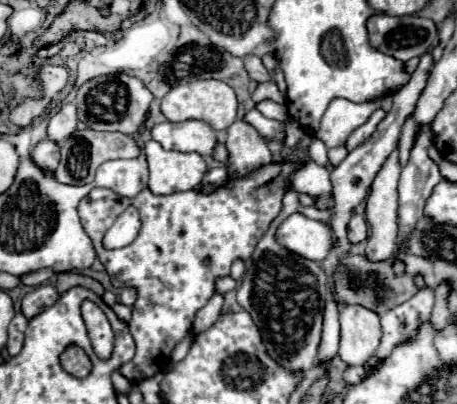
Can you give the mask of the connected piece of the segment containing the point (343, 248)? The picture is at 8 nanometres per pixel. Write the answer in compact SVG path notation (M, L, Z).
M425 53L425 55L421 57L419 67L417 67L415 73L411 75L409 83L403 85L403 87L393 95L393 109L391 109L391 111L385 115L385 119L377 125L375 133L373 133L365 143L361 143L359 147L355 147L353 151L349 151L347 157L345 157L345 159L333 169L333 173L331 173L333 195L335 195L335 209L333 209L333 217L331 217L331 229L333 229L333 237L335 237L335 241L337 241L337 245L331 249L331 253L329 253L327 259L323 261L323 267L325 267L327 275L329 275L329 285L331 285L331 275L333 275L333 271L335 271L337 261L339 261L339 259L349 251L349 247L351 247L349 241L347 241L347 223L349 223L349 217L353 215L353 209L367 197L369 187L371 187L371 181L375 179L375 175L377 175L377 171L381 169L381 165L383 165L383 161L387 159L387 155L395 149L395 145L397 145L397 141L399 141L399 135L401 135L401 127L403 127L407 115L413 113L415 103L417 103L417 99L419 99L419 95L421 95L421 91L423 91L423 87L425 87L425 83L427 83L427 75L429 75L429 69L431 69L431 67L433 67L433 59L431 59L429 53Z

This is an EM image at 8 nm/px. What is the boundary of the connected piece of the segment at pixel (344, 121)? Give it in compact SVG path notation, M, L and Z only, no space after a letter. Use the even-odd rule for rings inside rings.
M333 99L321 119L321 127L317 131L317 137L329 149L343 147L347 143L347 137L359 125L363 125L377 107L379 107L379 101L351 103L347 99Z

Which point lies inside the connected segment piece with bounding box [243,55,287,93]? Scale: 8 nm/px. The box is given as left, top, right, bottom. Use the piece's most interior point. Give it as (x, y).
(253, 64)

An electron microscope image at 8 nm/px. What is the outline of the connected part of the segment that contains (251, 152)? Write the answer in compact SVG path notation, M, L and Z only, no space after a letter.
M235 121L227 129L227 151L229 151L229 177L243 177L251 169L271 163L271 151L267 147L267 139L259 135L255 127L245 121Z

